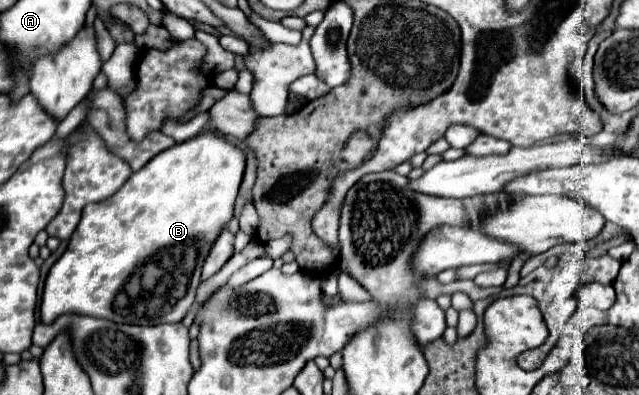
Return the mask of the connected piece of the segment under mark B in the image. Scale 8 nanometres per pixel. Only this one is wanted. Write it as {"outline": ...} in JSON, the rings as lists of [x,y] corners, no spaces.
{"outline":[[[201,132],[181,144],[175,144],[167,152],[161,152],[159,156],[155,156],[155,160],[151,160],[139,172],[133,172],[131,178],[123,184],[123,188],[117,194],[113,194],[111,198],[107,198],[103,202],[87,204],[83,208],[81,222],[77,224],[65,254],[53,264],[53,268],[49,270],[49,276],[45,280],[45,290],[43,290],[43,298],[41,298],[41,320],[45,324],[49,324],[55,320],[55,316],[61,316],[61,314],[85,314],[85,316],[93,316],[93,318],[107,318],[113,322],[123,322],[123,324],[181,322],[183,316],[187,314],[187,310],[191,308],[191,304],[195,302],[195,290],[201,284],[201,266],[211,250],[211,244],[215,244],[219,232],[233,218],[233,204],[235,204],[235,198],[239,192],[243,174],[245,174],[245,152],[241,148],[237,148],[235,144],[227,142],[217,132]]]}

